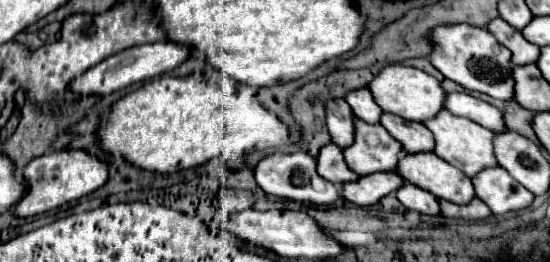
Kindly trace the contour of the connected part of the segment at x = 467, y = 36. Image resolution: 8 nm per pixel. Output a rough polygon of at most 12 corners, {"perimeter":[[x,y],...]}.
{"perimeter":[[438,26],[430,62],[466,90],[514,100],[510,50],[486,28]]}

